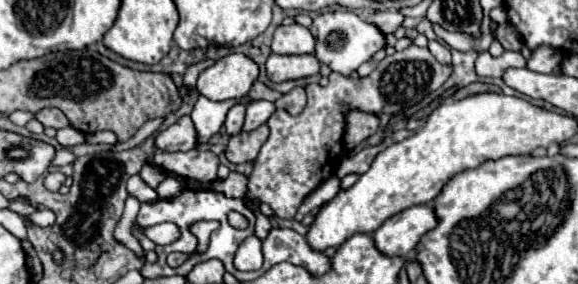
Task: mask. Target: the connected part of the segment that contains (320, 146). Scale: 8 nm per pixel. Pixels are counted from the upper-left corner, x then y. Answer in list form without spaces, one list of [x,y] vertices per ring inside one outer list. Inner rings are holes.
[[[409,46],[403,52],[395,52],[385,56],[379,66],[365,78],[351,78],[331,72],[329,84],[309,84],[307,90],[307,106],[299,116],[291,116],[285,110],[275,110],[269,118],[271,136],[261,148],[253,172],[249,176],[245,204],[253,208],[256,216],[255,235],[265,240],[272,229],[269,219],[264,216],[257,203],[266,203],[275,210],[279,218],[291,220],[301,206],[301,202],[321,186],[329,176],[339,168],[341,156],[341,138],[345,130],[345,112],[351,108],[359,108],[371,114],[399,114],[413,104],[421,102],[427,94],[435,92],[443,86],[443,82],[453,74],[451,64],[441,64],[429,52],[429,48]],[[253,198],[253,206],[251,206]]]

